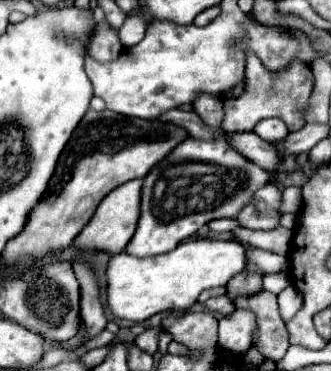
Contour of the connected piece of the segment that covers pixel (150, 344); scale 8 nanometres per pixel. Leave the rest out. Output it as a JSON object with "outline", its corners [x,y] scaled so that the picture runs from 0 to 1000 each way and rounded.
{"outline":[[[453,884],[453,889],[441,889],[435,900],[423,900],[411,916],[405,916],[405,927],[423,938],[423,943],[435,943],[435,949],[447,949],[447,954],[471,954],[471,943],[477,943],[477,884]]]}

